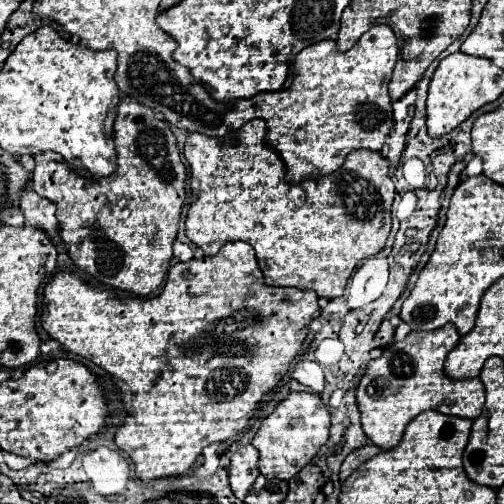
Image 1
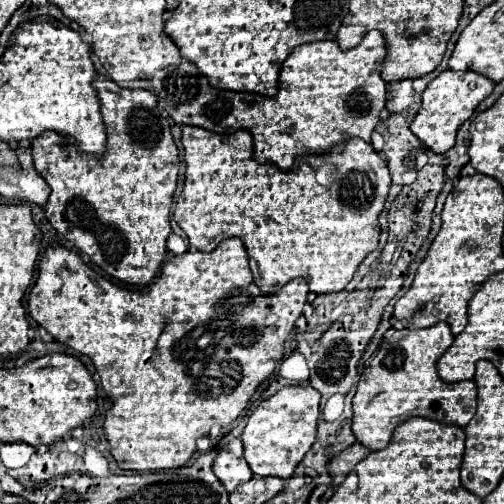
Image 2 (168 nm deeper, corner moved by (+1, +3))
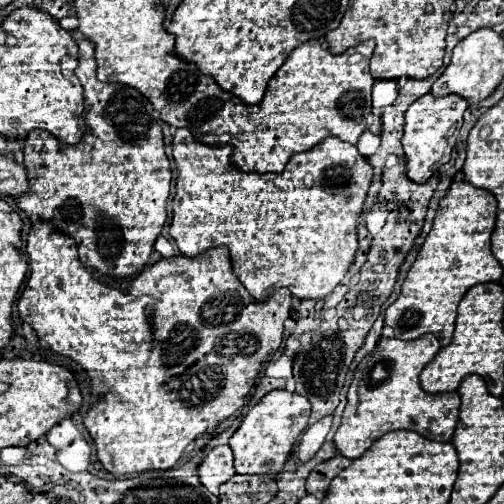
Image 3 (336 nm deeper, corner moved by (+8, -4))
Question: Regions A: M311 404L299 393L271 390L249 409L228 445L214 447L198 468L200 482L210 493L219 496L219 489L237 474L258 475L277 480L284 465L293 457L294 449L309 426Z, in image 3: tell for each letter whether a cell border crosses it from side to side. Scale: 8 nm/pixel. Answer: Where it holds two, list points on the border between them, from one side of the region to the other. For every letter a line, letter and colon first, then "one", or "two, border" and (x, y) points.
A: two, border (229, 444), (233, 457), (233, 466), (237, 473)

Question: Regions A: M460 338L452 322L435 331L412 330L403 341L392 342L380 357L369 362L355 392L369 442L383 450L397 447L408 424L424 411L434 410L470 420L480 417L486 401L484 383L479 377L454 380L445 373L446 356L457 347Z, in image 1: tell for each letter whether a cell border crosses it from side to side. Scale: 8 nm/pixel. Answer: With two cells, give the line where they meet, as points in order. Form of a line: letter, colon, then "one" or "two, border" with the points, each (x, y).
A: one

